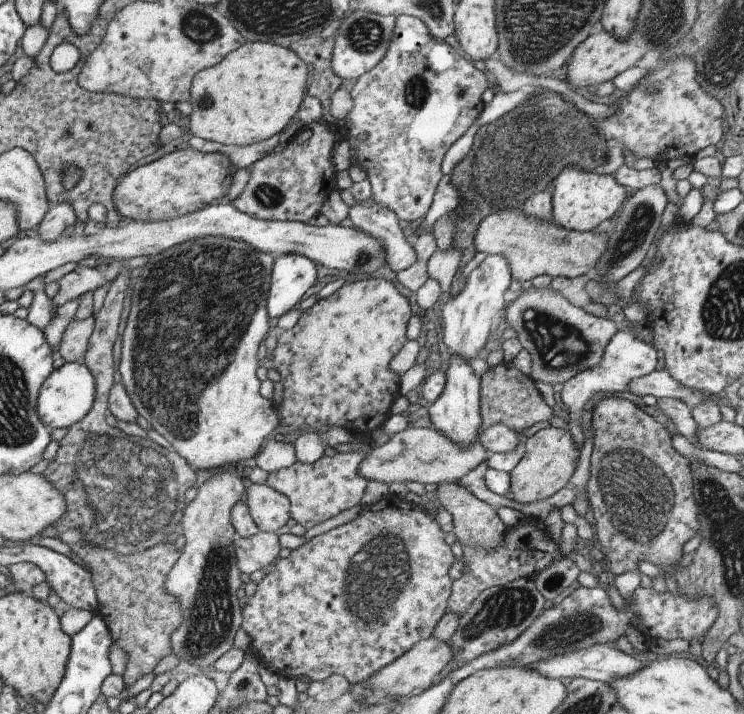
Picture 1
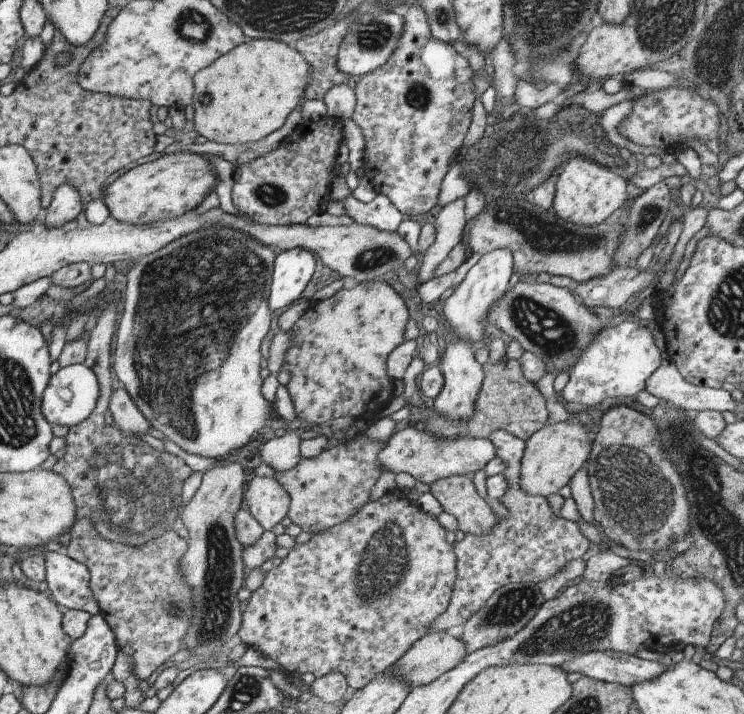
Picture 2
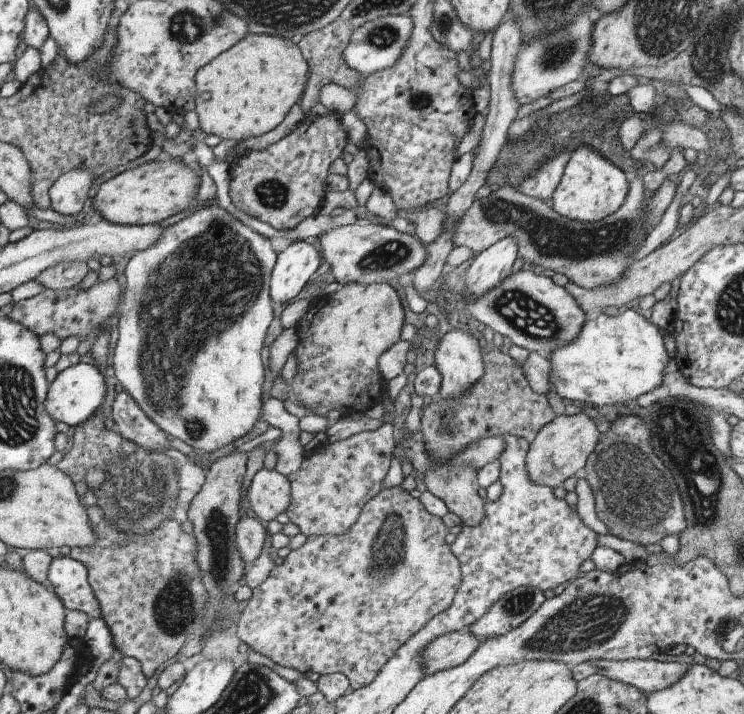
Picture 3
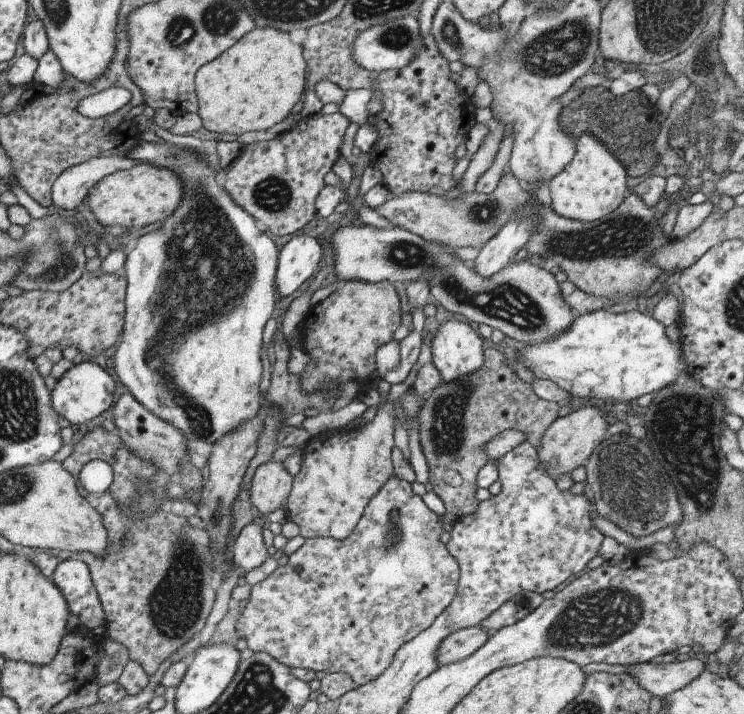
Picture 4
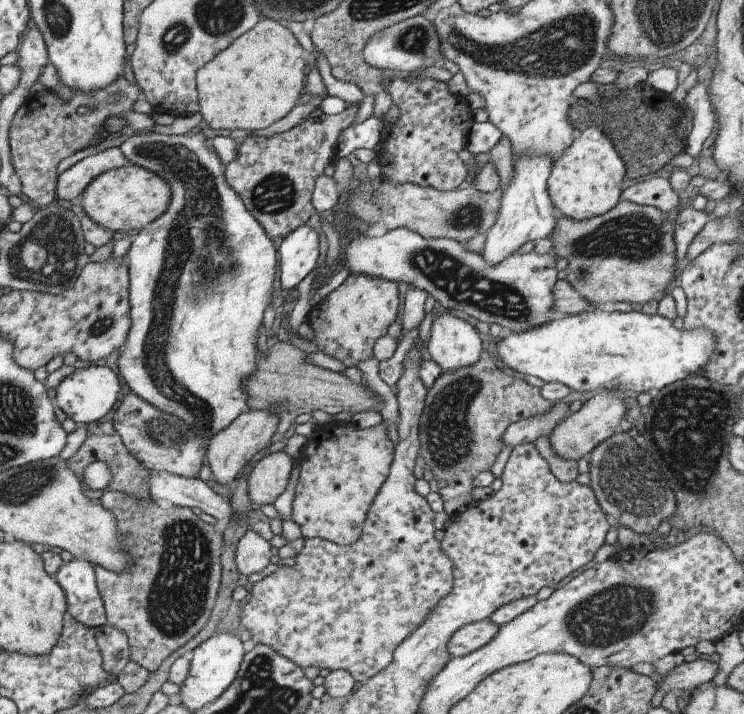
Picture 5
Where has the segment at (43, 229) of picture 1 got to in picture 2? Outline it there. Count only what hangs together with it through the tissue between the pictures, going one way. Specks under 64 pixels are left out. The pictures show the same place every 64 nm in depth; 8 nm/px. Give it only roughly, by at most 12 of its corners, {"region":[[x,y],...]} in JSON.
{"region":[[72,184],[53,190],[42,225],[61,228],[83,208]]}

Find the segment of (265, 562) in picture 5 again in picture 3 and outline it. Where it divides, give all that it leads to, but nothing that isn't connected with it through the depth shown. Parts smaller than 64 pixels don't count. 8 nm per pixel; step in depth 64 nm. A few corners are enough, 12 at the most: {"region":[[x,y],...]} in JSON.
{"region":[[255,518],[238,520],[235,545],[247,569],[262,549],[266,531]]}

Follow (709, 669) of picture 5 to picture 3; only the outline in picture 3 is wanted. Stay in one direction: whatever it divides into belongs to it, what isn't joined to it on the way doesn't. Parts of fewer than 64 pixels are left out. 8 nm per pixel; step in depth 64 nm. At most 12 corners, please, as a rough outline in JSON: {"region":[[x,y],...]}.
{"region":[[662,660],[592,661],[606,678],[641,693],[664,690],[690,663]]}

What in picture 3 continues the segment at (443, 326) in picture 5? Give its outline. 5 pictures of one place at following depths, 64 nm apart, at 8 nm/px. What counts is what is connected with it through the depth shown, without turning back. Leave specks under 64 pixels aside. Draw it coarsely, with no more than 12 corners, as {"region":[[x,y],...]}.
{"region":[[448,330],[430,353],[439,397],[458,397],[484,374],[470,330]]}

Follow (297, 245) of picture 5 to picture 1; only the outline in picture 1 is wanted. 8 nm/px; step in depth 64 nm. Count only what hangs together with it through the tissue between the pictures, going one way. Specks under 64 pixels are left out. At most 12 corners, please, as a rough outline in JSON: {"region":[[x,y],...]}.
{"region":[[290,253],[274,258],[268,318],[293,309],[315,280],[315,263]]}

